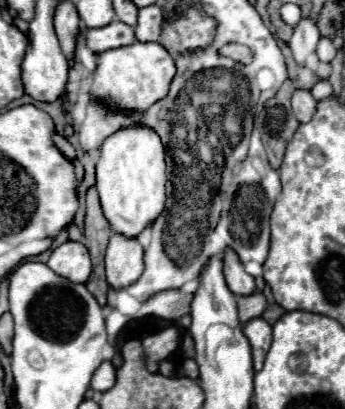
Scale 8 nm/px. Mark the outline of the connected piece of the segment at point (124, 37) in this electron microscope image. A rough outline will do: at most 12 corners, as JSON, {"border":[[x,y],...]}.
{"border":[[120,22],[92,28],[86,44],[98,54],[136,42],[134,28]]}

